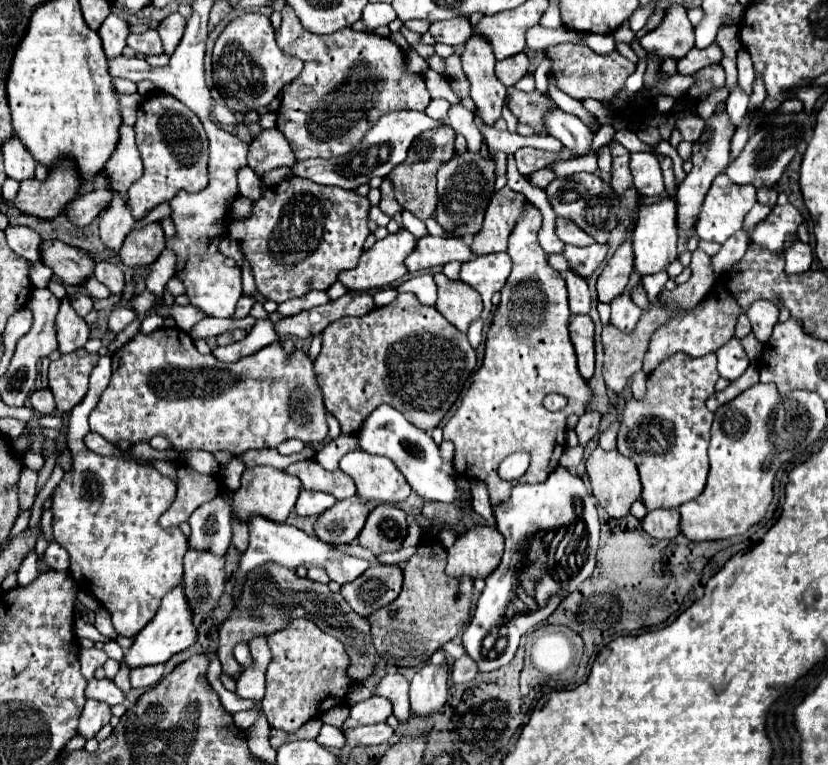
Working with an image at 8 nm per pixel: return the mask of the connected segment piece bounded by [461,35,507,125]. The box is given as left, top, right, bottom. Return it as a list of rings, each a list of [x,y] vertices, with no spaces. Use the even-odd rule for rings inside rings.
[[[473,35],[465,43],[461,61],[463,71],[471,81],[471,99],[479,111],[479,117],[487,125],[493,125],[501,117],[507,89],[495,79],[495,55],[491,51],[491,45],[485,39],[477,39],[477,35]]]

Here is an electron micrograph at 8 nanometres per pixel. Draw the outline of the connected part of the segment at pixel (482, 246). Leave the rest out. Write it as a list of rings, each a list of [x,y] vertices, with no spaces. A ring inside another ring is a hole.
[[[509,187],[497,191],[487,207],[483,229],[477,237],[473,237],[471,249],[477,255],[507,251],[507,239],[511,229],[517,223],[517,217],[523,213],[525,195],[515,193]]]

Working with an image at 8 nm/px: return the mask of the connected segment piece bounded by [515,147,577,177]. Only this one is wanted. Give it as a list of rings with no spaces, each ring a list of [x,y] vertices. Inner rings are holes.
[[[525,147],[525,149],[515,153],[519,173],[525,175],[525,177],[529,177],[531,173],[535,173],[539,169],[549,167],[555,161],[565,161],[565,159],[573,159],[573,157],[577,157],[577,155],[573,155],[573,151],[569,151],[565,147],[561,151],[557,151],[557,153],[541,151],[541,149],[533,149],[533,147]]]

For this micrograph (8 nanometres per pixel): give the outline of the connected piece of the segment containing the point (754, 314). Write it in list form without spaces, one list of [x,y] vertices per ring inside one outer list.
[[[759,299],[759,301],[755,301],[755,303],[749,307],[747,317],[749,317],[749,321],[751,321],[755,339],[757,339],[761,345],[765,345],[765,343],[769,341],[769,335],[771,335],[775,323],[777,323],[777,317],[779,317],[777,307],[775,307],[773,303],[769,303],[769,301]]]

